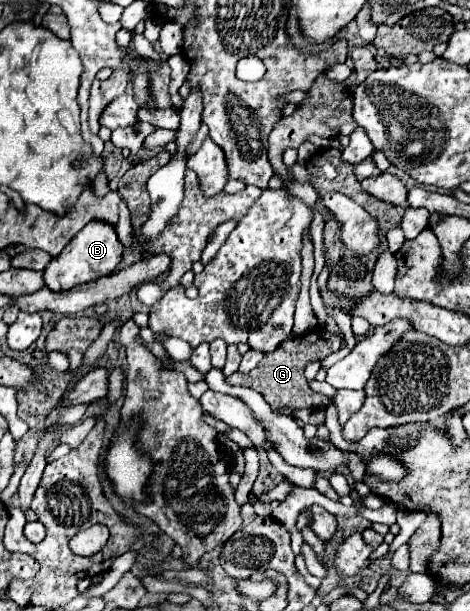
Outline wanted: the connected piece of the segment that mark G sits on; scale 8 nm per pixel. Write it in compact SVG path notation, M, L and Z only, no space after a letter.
M316 325L308 333L284 341L278 347L278 351L266 353L266 357L250 373L240 373L240 371L232 373L230 377L226 377L226 383L256 389L270 403L270 407L284 405L284 407L296 407L296 409L312 409L312 407L324 409L330 405L330 399L310 389L308 381L304 379L304 365L310 359L324 359L326 355L330 355L330 351L334 351L334 347L340 347L340 343L342 343L342 335L330 333L326 327Z

